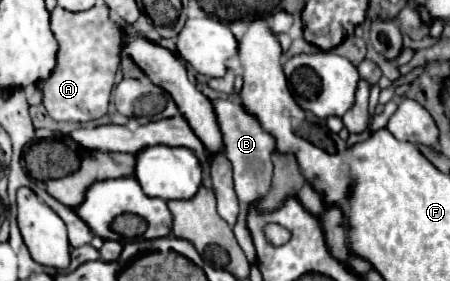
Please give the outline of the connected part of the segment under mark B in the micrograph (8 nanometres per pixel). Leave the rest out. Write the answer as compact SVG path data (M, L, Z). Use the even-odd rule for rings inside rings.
M222 98L222 100L214 102L214 110L216 110L216 116L218 116L220 130L224 134L224 154L228 156L228 160L232 162L232 168L234 168L234 190L238 194L240 210L233 232L247 260L253 265L256 262L256 251L246 226L246 215L250 204L262 200L270 192L272 168L274 168L272 160L270 160L270 154L274 152L276 142L268 132L264 132L260 128L258 120L254 116L250 116L240 104Z

